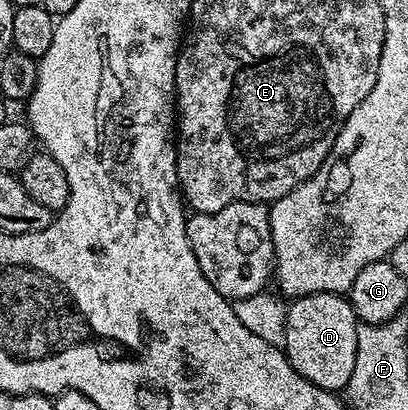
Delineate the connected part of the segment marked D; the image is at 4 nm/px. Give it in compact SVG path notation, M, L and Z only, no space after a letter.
M320 291L296 296L285 313L285 346L289 364L313 387L330 393L344 392L355 373L359 320L344 294Z

